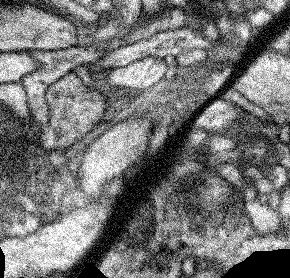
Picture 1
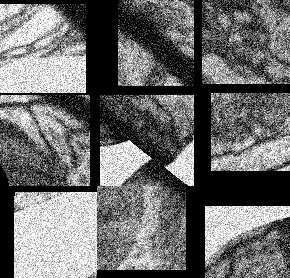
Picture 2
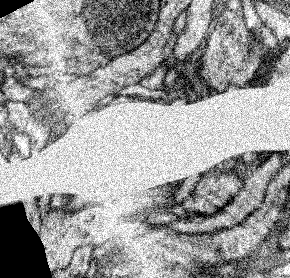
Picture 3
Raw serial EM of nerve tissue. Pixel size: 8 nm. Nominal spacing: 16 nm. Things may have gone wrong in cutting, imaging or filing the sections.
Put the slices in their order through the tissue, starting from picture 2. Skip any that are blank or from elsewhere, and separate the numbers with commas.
2, 1, 3

